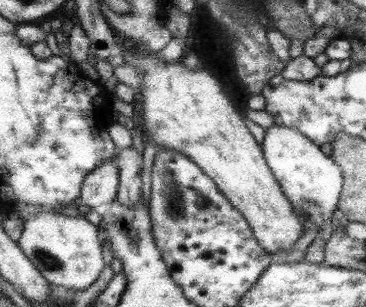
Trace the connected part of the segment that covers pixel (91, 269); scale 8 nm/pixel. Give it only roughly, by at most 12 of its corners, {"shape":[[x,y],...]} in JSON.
{"shape":[[41,211],[16,244],[48,283],[83,291],[104,267],[97,226]]}

